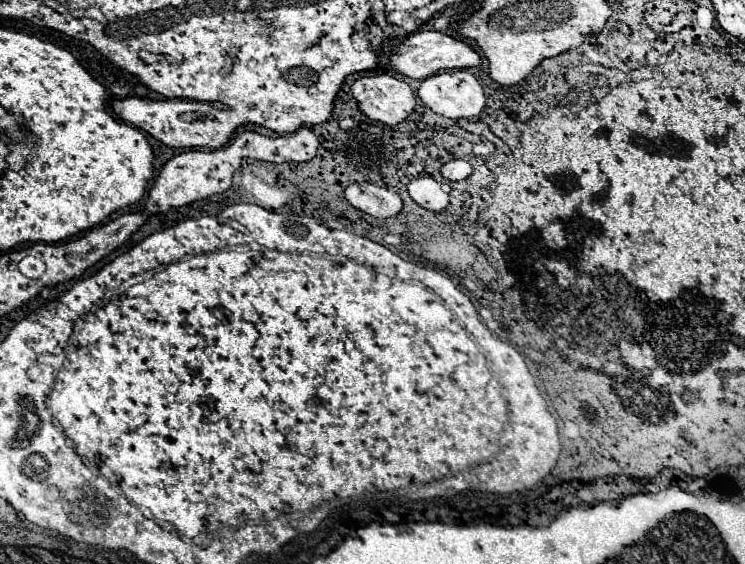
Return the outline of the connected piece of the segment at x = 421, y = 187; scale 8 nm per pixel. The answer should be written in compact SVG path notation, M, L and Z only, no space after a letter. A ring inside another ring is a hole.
M418 177L408 183L408 195L424 209L442 211L448 205L448 193L432 177Z

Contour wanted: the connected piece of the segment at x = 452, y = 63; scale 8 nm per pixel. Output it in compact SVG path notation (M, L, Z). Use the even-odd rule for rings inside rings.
M416 31L412 35L408 35L398 49L394 49L392 53L392 67L410 77L410 79L426 79L438 71L446 71L446 69L470 69L470 67L480 67L482 59L480 55L460 37L452 37L440 31Z

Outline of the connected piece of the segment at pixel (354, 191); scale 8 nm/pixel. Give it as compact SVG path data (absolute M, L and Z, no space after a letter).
M354 183L354 185L348 185L346 191L346 201L356 207L358 211L362 213L368 213L376 219L388 219L388 217L394 217L400 213L402 209L402 199L384 189L384 187L378 187L378 185L372 185L372 183Z

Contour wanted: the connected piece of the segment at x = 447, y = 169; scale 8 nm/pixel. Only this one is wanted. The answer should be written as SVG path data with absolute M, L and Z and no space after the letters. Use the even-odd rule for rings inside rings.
M454 159L454 161L444 163L440 173L448 181L464 181L472 173L472 165L468 161L464 161L464 159Z

